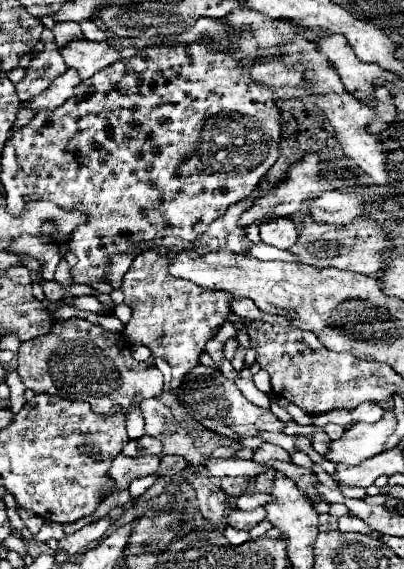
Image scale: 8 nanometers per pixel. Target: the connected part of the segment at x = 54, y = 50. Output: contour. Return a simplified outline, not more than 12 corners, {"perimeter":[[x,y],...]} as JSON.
{"perimeter":[[56,43],[30,61],[16,83],[20,101],[42,93],[66,73]]}

